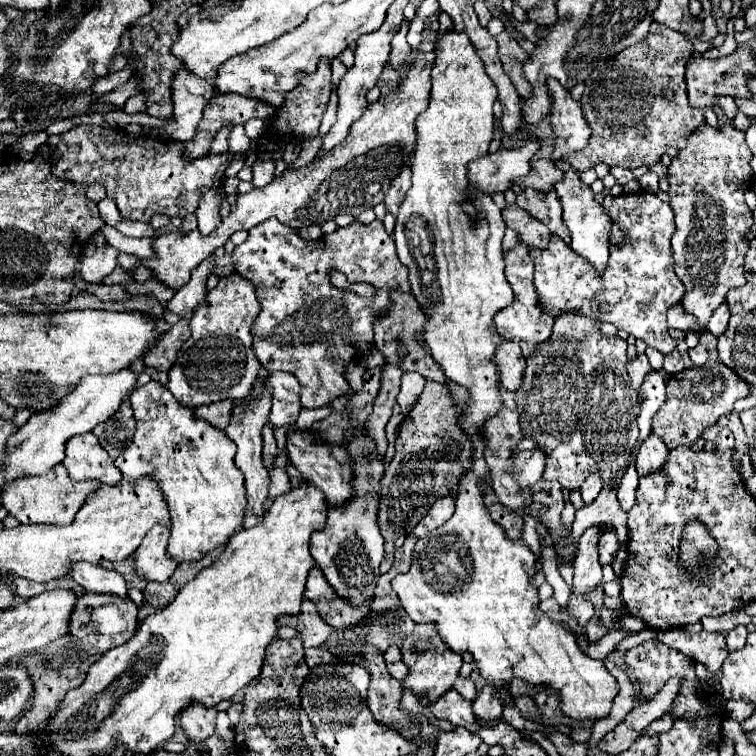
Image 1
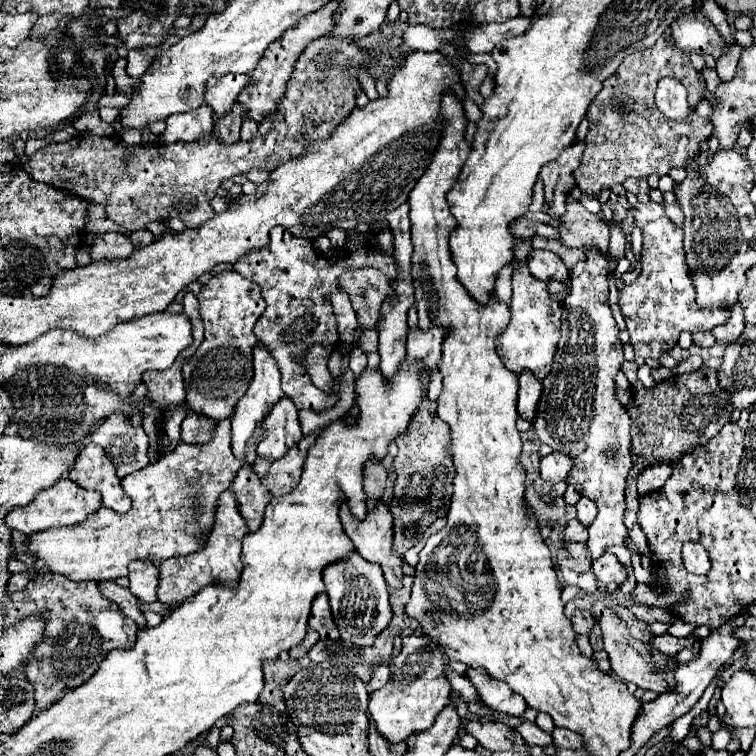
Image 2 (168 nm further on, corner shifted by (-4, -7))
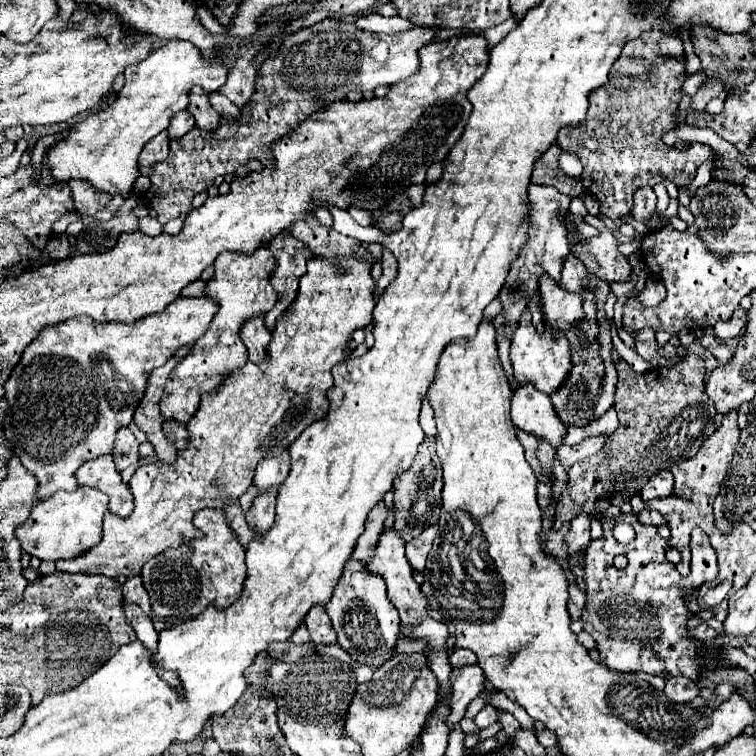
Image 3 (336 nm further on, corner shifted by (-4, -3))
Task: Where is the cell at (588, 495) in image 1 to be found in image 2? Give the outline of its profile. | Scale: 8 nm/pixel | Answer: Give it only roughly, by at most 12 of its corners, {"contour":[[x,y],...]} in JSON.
{"contour":[[581,498],[577,520],[585,528],[595,520],[597,508],[589,498]]}

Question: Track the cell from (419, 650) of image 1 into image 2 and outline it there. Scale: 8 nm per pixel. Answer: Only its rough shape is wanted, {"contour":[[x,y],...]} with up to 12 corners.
{"contour":[[427,636],[403,638],[369,722],[391,744],[433,726],[451,684]]}

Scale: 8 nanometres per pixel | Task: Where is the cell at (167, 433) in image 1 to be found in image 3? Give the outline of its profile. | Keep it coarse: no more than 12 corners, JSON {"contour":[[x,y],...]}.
{"contour":[[225,510],[141,570],[153,612],[187,620],[241,596],[245,550]]}

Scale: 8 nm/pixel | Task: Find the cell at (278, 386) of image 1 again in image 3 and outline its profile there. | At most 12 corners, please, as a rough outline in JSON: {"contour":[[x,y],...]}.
{"contour":[[289,450],[267,456],[255,470],[259,492],[289,474]]}

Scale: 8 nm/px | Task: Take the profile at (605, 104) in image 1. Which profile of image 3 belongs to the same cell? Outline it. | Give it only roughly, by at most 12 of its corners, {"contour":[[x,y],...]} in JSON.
{"contour":[[681,36],[625,44],[587,120],[557,144],[581,164],[601,214],[713,160],[661,138],[687,80]]}

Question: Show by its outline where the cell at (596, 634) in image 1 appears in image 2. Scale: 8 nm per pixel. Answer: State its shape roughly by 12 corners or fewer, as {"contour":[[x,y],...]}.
{"contour":[[567,602],[565,614],[573,622],[577,634],[589,634],[593,616]]}

